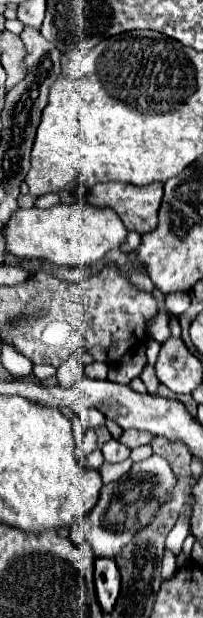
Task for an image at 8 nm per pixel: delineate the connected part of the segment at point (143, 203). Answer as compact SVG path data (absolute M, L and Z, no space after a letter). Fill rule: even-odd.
M153 181L149 185L129 185L129 183L97 183L91 187L89 191L89 203L91 205L109 205L109 207L115 207L115 213L123 219L125 227L127 229L135 229L139 231L141 235L143 233L149 233L153 231L153 227L157 225L157 207L161 203L161 197L163 197L163 183L159 181Z

